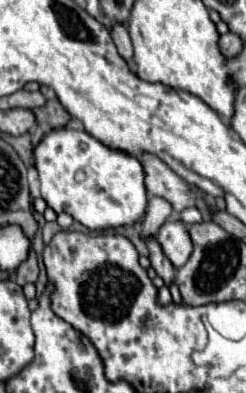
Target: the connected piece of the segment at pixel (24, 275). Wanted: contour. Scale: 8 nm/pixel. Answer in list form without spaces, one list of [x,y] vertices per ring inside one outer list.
[[[31,247],[29,249],[29,257],[27,261],[23,261],[19,265],[19,273],[17,273],[17,283],[19,285],[25,285],[25,283],[35,283],[37,281],[37,275],[39,275],[39,265],[37,265],[37,253],[35,249]]]

